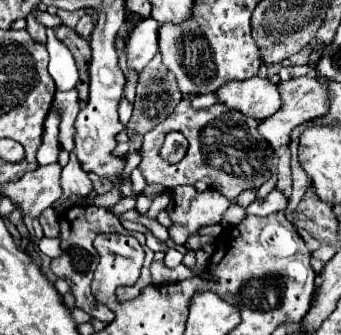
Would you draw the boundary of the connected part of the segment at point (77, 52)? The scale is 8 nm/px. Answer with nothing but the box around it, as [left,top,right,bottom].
[54,25,92,101]

